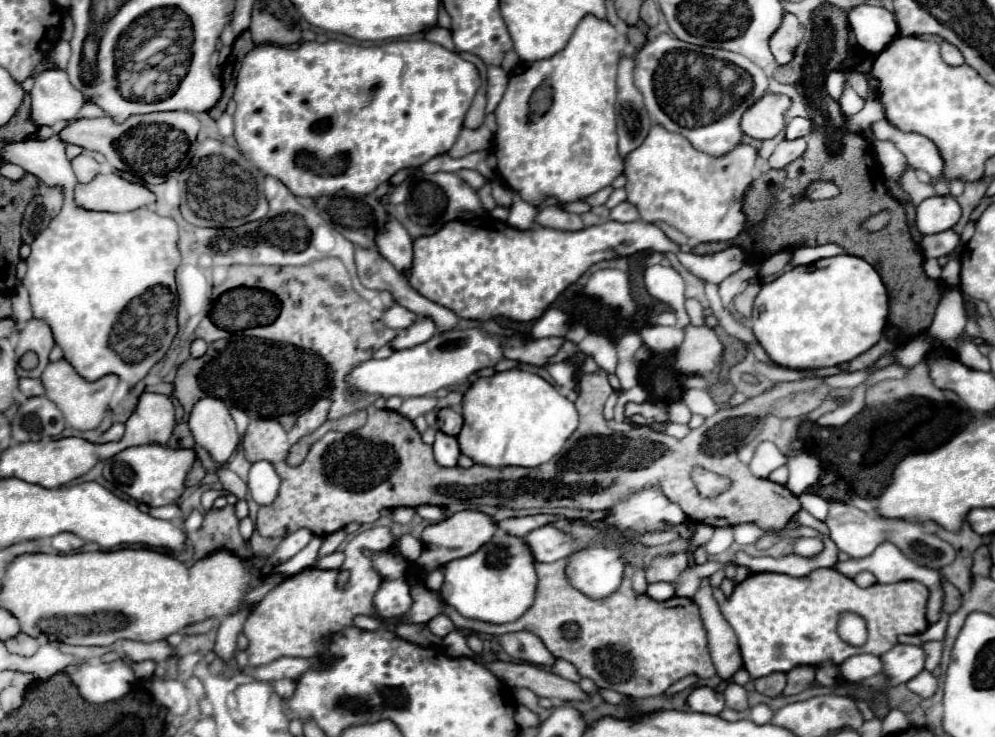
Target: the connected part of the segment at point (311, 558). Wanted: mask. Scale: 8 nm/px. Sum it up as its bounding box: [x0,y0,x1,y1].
[274,536,322,576]

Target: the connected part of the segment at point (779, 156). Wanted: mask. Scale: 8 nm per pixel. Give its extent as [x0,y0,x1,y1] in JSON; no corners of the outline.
[768,138,806,170]

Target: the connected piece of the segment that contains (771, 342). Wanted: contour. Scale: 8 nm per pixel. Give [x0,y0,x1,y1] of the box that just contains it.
[750,254,888,370]

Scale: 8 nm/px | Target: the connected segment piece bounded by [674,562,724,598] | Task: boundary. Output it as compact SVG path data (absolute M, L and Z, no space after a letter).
M706 562L706 564L688 566L688 568L678 576L678 580L674 582L674 586L676 586L676 596L692 598L694 592L698 590L700 580L706 578L706 576L712 576L712 574L718 572L720 568L724 568L722 562Z

